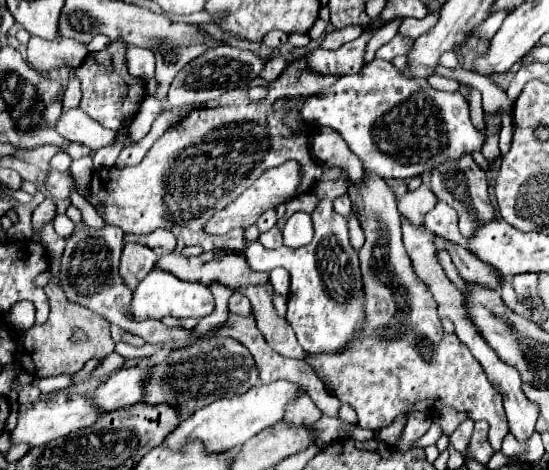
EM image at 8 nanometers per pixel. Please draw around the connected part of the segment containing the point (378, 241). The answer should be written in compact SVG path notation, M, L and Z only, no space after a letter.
M364 175L364 185L350 185L348 195L366 235L366 243L358 253L364 283L364 327L354 333L352 341L348 341L344 351L306 355L304 361L314 367L322 381L328 381L332 385L336 397L342 403L346 401L354 407L354 411L358 413L358 425L364 429L378 431L390 425L398 417L398 413L440 413L442 407L452 407L456 411L466 411L470 419L486 419L490 423L488 442L494 451L499 451L502 437L508 431L508 421L504 417L500 393L492 389L492 383L480 367L480 361L476 361L472 353L468 353L468 347L464 347L464 343L460 345L456 333L446 333L442 329L436 313L438 305L430 289L414 275L412 261L402 245L402 221L396 209L394 193L390 191L384 179Z

